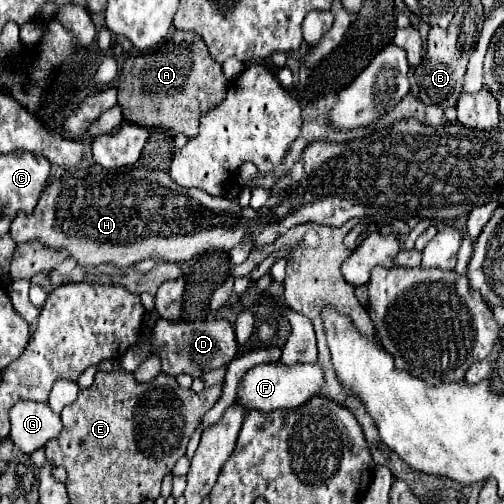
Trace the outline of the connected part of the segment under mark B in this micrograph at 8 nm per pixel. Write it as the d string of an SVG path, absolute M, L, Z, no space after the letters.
M454 18L446 30L436 26L430 28L428 40L426 40L426 52L422 56L420 66L414 72L416 82L420 86L420 100L424 100L424 104L438 104L442 108L454 106L456 96L462 90L466 64L472 50L476 48L482 24L484 24L484 18Z

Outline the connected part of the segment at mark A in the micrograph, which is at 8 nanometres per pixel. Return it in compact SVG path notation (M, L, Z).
M176 30L160 48L156 46L140 56L124 60L118 82L118 104L122 106L124 118L134 124L184 132L192 138L198 130L200 114L220 104L226 90L228 80L208 54L204 40L196 32Z

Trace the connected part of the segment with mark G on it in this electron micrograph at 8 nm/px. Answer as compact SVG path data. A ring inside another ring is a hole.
M18 402L10 408L10 440L24 452L32 454L62 430L60 416L42 402Z

